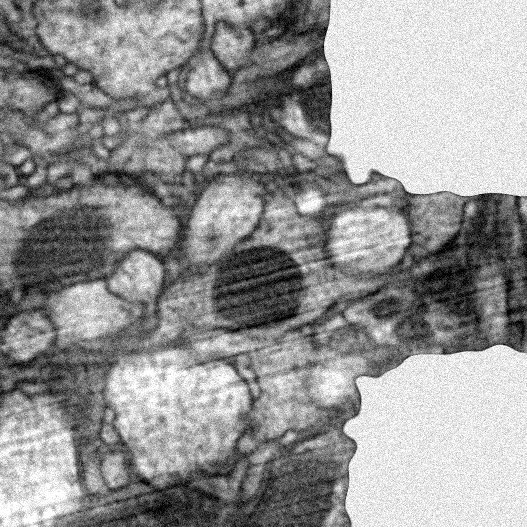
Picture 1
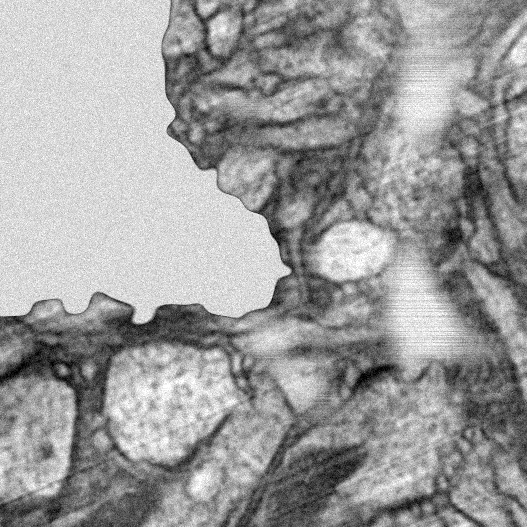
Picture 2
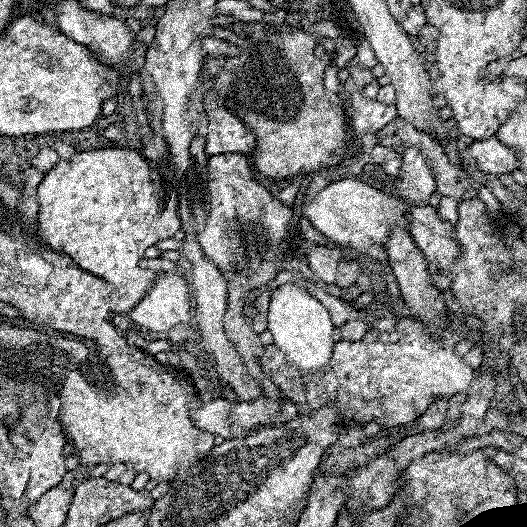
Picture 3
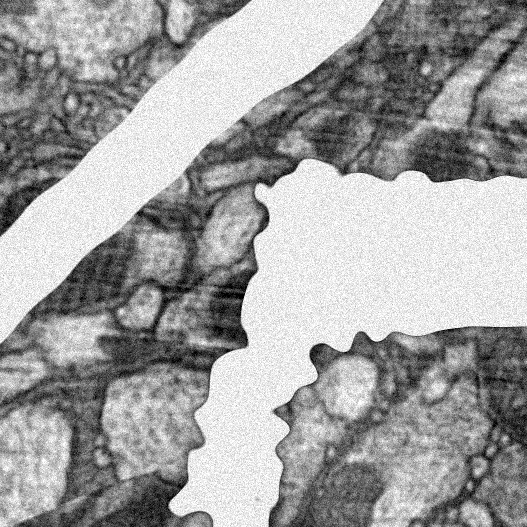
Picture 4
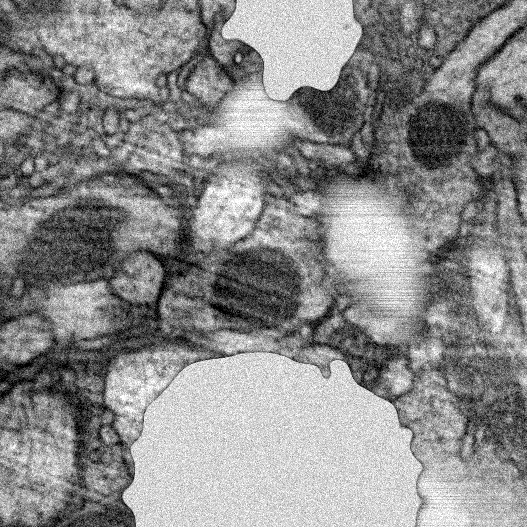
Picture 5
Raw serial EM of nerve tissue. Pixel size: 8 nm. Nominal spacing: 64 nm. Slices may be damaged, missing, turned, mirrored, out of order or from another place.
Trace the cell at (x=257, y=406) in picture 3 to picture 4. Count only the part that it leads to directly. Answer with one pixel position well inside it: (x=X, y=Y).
(x=460, y=359)

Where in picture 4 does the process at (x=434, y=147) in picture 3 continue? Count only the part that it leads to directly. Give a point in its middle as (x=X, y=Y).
(x=267, y=104)

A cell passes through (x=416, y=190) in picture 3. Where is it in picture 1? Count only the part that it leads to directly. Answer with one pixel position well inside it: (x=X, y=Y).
(x=208, y=79)

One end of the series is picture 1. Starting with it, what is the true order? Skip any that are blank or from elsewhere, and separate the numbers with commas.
1, 5, 4, 2, 3

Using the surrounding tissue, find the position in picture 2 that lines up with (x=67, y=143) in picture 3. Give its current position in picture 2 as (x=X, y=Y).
(x=89, y=418)

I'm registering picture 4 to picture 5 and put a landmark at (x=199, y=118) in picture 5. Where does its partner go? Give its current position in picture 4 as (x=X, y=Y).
(x=208, y=156)

